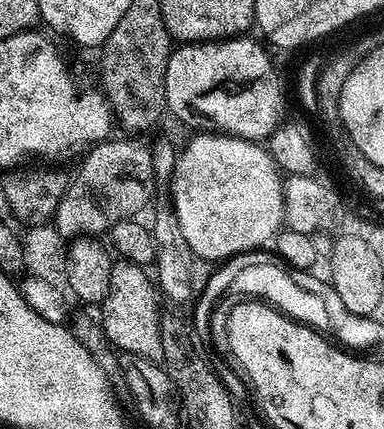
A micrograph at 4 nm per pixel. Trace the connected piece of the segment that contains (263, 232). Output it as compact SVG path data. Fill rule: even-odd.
M195 134L178 153L175 174L171 180L171 197L174 200L177 219L191 251L199 260L222 262L238 257L238 252L270 245L283 223L283 183L271 155L262 143L242 140L226 134Z

